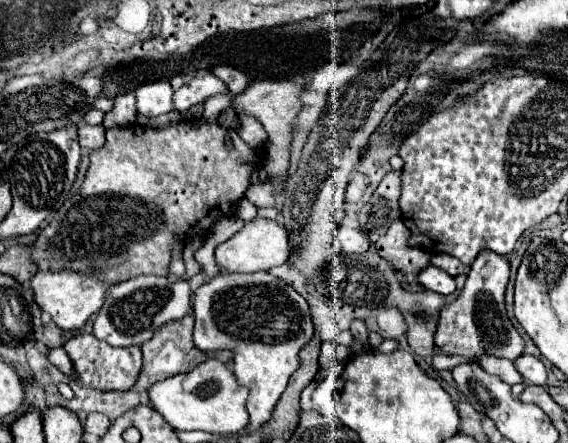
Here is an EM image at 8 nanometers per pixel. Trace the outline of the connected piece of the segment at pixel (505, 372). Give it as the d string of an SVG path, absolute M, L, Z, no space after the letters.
M481 356L479 358L481 360L481 366L487 370L487 372L491 372L491 374L495 374L495 376L499 376L503 382L507 382L507 384L525 384L525 380L523 380L523 376L519 376L519 372L517 372L517 368L515 368L515 364L511 362L511 360L505 360L505 358L497 358L497 356Z

